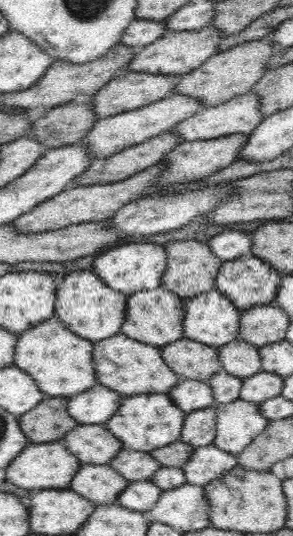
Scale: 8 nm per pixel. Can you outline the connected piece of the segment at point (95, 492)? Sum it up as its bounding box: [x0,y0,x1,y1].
[69,464,129,505]

